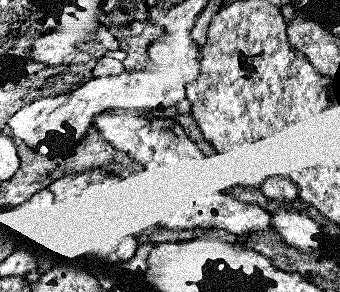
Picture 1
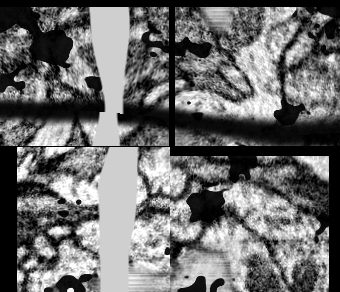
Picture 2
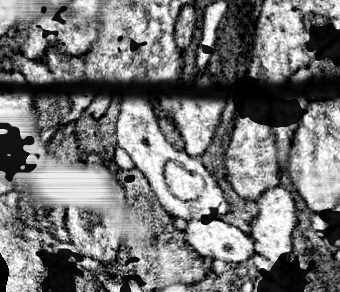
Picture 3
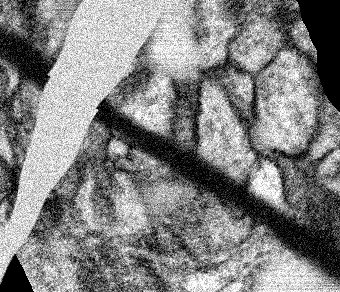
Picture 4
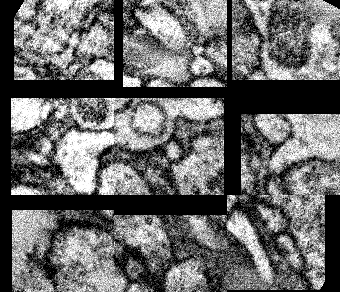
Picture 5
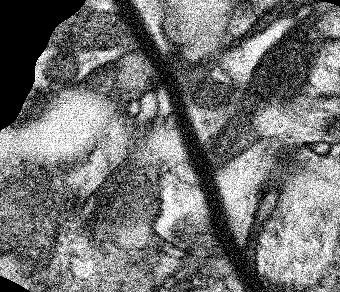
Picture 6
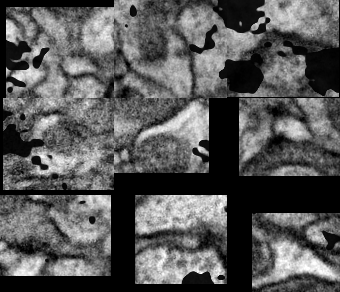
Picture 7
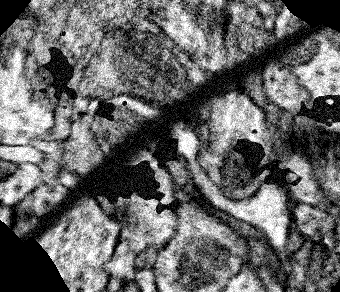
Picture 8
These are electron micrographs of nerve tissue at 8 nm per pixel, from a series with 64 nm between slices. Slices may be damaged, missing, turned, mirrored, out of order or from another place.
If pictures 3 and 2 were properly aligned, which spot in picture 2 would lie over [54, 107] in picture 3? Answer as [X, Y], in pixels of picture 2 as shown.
[231, 28]

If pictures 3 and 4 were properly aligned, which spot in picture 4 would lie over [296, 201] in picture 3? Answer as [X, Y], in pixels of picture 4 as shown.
[275, 159]

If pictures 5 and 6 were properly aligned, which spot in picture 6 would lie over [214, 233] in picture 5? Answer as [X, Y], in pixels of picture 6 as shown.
[230, 102]

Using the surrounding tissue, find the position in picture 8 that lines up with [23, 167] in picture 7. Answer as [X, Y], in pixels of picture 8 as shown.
[162, 13]

